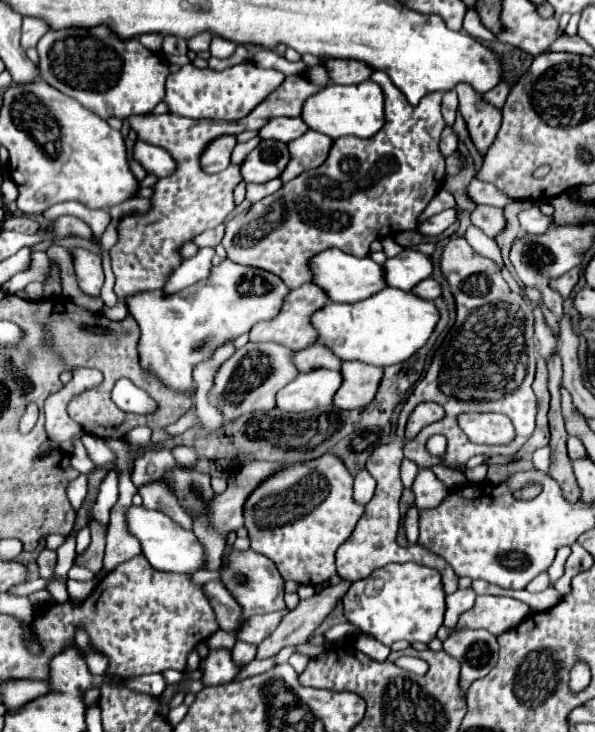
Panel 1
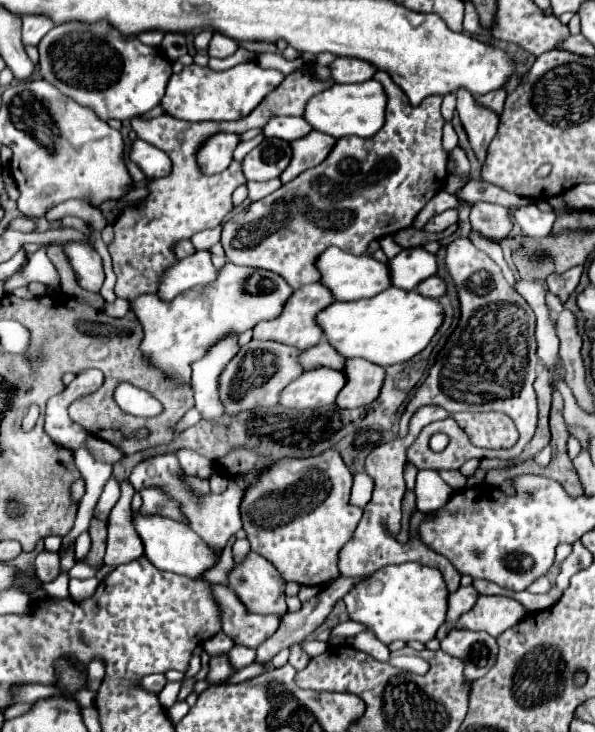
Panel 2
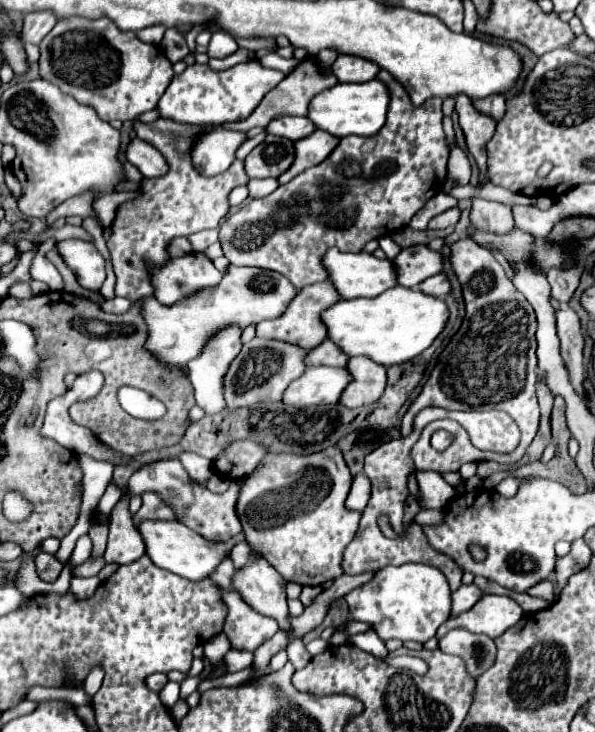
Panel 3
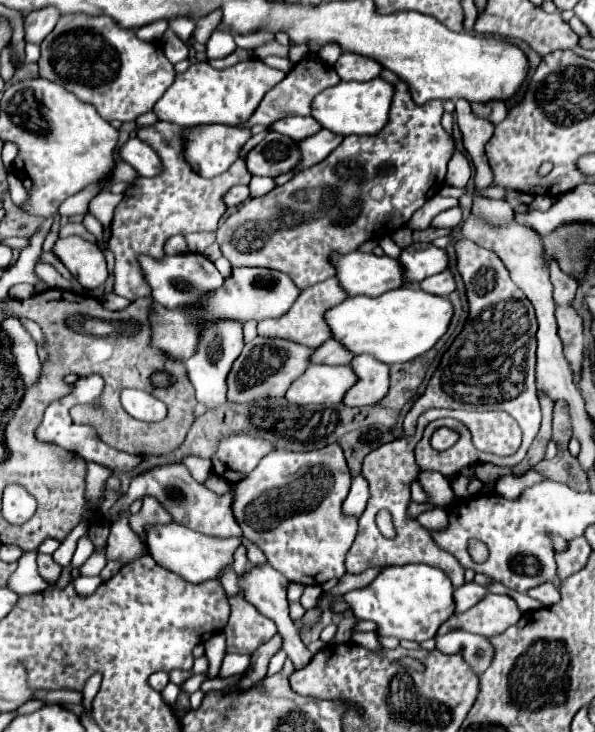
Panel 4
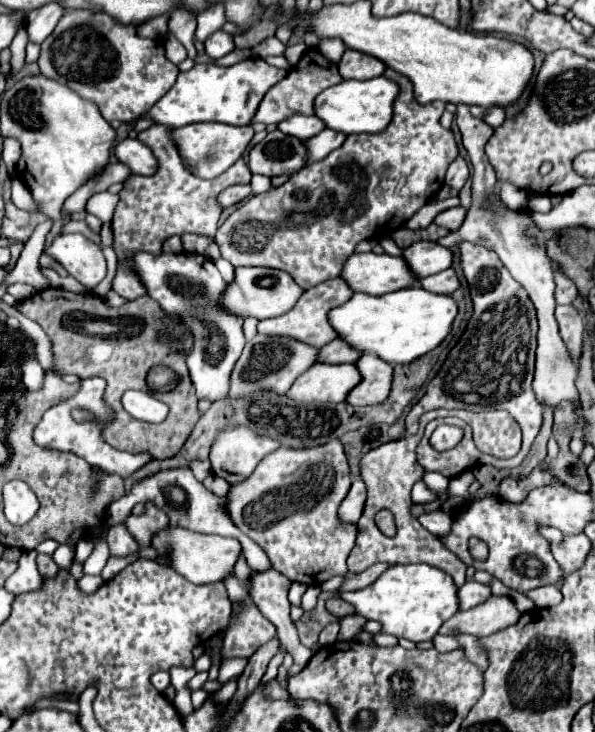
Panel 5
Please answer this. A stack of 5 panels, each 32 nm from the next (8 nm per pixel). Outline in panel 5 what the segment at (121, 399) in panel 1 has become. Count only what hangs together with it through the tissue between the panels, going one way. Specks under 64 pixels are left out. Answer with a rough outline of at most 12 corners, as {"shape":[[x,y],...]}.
{"shape":[[128,390],[124,408],[138,420],[162,422],[168,406],[150,392]]}

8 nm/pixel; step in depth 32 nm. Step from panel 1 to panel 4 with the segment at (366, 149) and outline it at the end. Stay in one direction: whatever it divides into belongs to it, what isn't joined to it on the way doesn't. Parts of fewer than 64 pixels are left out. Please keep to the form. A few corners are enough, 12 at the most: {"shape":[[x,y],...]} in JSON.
{"shape":[[396,86],[376,136],[250,198],[216,232],[232,266],[298,288],[406,226],[444,186],[442,100]]}

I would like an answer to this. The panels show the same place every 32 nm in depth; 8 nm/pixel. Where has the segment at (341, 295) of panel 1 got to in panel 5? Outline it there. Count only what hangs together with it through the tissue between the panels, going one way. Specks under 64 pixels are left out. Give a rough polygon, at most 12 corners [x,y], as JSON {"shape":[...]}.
{"shape":[[352,254],[342,278],[354,292],[382,296],[416,286],[402,256]]}

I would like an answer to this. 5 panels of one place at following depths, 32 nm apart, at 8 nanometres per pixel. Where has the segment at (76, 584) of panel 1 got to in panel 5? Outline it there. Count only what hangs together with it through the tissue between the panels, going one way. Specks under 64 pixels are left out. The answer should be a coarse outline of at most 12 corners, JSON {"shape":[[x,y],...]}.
{"shape":[[85,575],[77,584],[81,591],[93,593],[104,580],[98,576]]}

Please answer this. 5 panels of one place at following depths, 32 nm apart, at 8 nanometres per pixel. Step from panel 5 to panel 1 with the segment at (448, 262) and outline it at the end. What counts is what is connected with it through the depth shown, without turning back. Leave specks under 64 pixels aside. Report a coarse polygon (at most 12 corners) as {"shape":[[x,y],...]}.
{"shape":[[402,250],[386,260],[386,282],[412,290],[434,272],[432,258]]}

